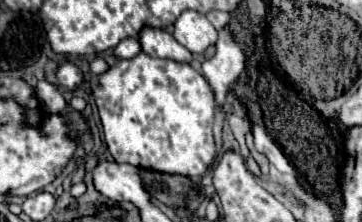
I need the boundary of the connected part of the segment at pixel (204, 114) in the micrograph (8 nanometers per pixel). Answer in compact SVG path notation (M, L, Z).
M139 53L131 61L117 61L107 73L91 79L91 91L103 121L105 143L117 163L187 177L203 175L209 169L209 157L215 157L215 141L211 131L215 99L205 77L187 63Z

